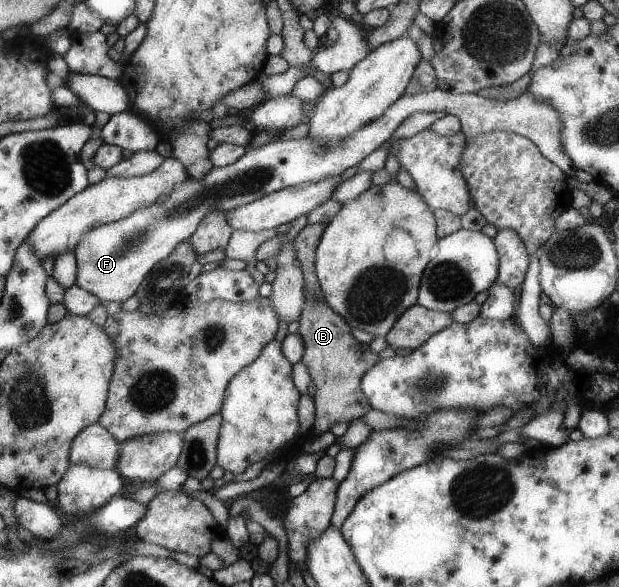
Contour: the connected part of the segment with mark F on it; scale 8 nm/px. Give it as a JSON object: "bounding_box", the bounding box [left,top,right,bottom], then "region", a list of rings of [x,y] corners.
{"bounding_box":[75,89,577,303],"region":[[[437,89],[404,94],[393,101],[376,120],[356,129],[337,146],[327,146],[324,142],[305,136],[289,141],[271,140],[258,148],[250,147],[232,164],[212,167],[201,179],[189,177],[163,201],[154,201],[121,219],[93,228],[84,234],[76,245],[75,284],[98,297],[101,302],[123,303],[136,292],[153,265],[167,257],[178,243],[187,240],[209,211],[216,209],[226,214],[233,208],[244,206],[284,187],[316,182],[327,176],[341,174],[348,167],[359,164],[367,154],[390,139],[393,130],[408,115],[441,110],[459,119],[460,131],[465,136],[475,137],[477,134],[499,131],[529,138],[553,165],[564,170],[566,177],[576,180],[574,173],[577,168],[562,150],[559,112],[549,102],[523,92],[508,100],[491,100],[473,92],[452,94]]]}

